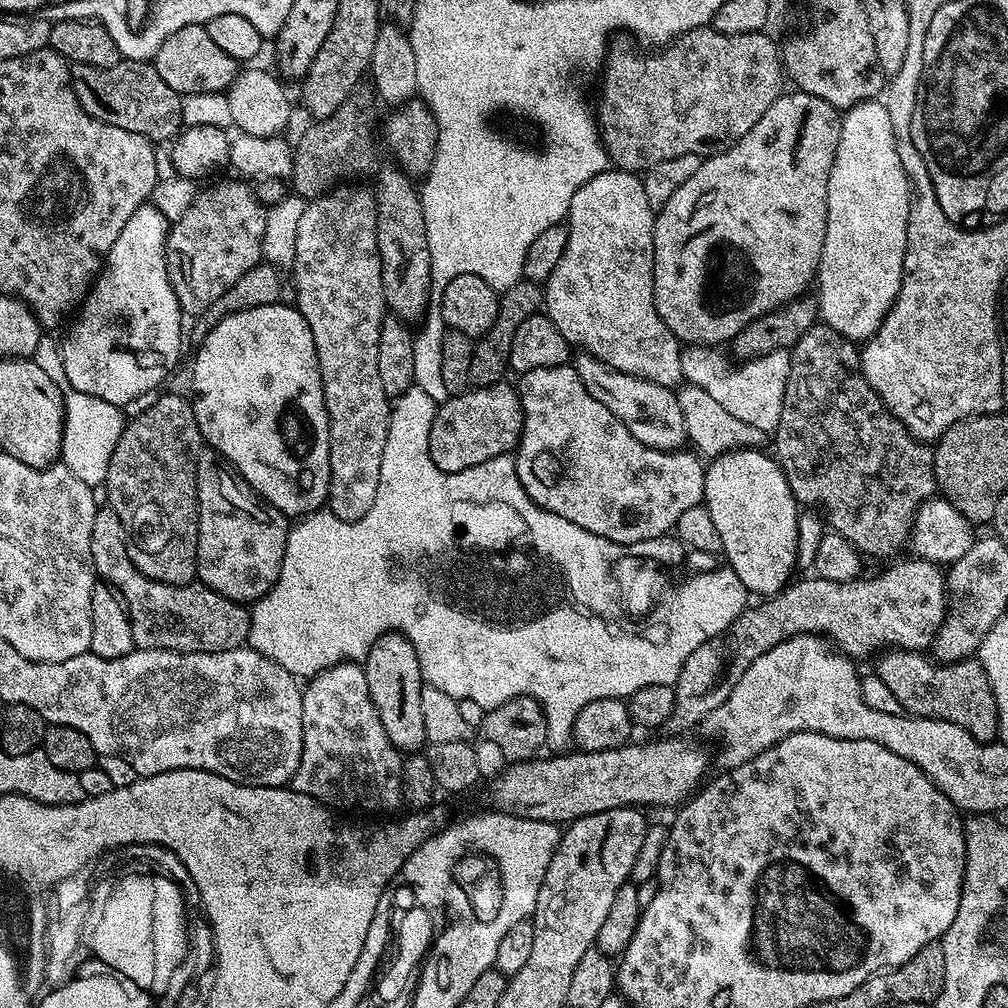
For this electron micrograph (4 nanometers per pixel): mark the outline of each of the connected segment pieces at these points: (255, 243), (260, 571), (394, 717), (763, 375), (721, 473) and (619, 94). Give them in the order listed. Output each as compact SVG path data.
M243 179L220 180L212 184L208 189L197 191L194 202L182 218L171 221L168 230L168 277L172 283L174 294L180 303L181 313L188 312L192 318L197 318L230 286L236 282L248 270L262 260L262 234L266 234L266 218L268 217L266 206L254 191L251 183Z
M209 447L196 456L196 497L200 507L196 580L231 600L262 599L278 582L282 570L289 517L265 506L251 491L245 490Z
M399 630L382 634L374 642L374 646L370 646L362 667L366 674L370 698L374 702L374 710L378 710L378 718L382 718L382 726L386 729L386 738L390 738L392 745L401 754L419 753L426 744L426 725L422 723L424 676L420 672L418 654L414 646Z
M703 344L681 347L680 361L684 380L705 388L725 410L730 410L734 418L742 418L749 426L772 434L782 418L782 402L786 394L786 382L790 374L790 355L787 351L776 351L756 359L745 359L737 363L733 372L728 372L728 364L720 350L706 350Z
M736 448L733 452L724 452L720 456L715 457L705 467L704 470L704 504L707 507L710 518L714 522L714 526L718 529L718 538L722 538L722 556L727 567L734 570L734 574L738 574L738 578L742 578L742 586L747 588L749 593L755 594L757 597L767 598L775 596L781 592L783 588L787 588L790 581L793 579L794 573L797 571L796 551L798 550L798 526L799 518L802 515L801 509L796 503L794 494L790 490L790 486L786 482L784 472L780 468L779 463L771 455L767 456L767 451L758 448Z
M705 26L683 32L671 44L653 51L656 52L653 56L635 56L631 52L631 42L633 43L631 39L622 41L617 48L609 47L602 65L604 93L601 94L600 101L594 104L594 119L604 141L604 149L608 152L609 161L619 171L643 174L650 166L658 166L658 162L666 162L666 158L679 158L681 154L698 154L701 158L715 156L736 143L737 140L741 140L746 134L750 134L754 122L758 122L758 118L762 118L762 114L766 114L766 110L770 110L772 103L781 96L782 89L785 87L785 85L783 86L784 80L786 84L781 49L778 44L776 48L775 42L768 35L767 31L751 32L750 34L722 34L714 27Z

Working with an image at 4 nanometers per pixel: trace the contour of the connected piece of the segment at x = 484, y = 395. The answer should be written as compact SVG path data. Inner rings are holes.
M507 382L487 384L484 388L469 387L460 396L448 396L437 407L434 422L430 426L428 453L443 472L461 472L470 466L478 466L487 460L509 455L520 443L524 429L524 415L520 394Z

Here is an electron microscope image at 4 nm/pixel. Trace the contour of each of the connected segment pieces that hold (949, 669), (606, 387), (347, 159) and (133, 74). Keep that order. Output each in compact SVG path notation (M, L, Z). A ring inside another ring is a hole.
M888 650L876 662L874 674L882 678L886 687L894 693L894 698L902 702L905 713L954 722L954 726L962 726L962 730L985 742L995 741L999 737L998 706L986 678L986 670L980 665L979 659L937 663L920 652Z
M581 351L579 355L577 360L575 357L574 367L578 378L582 378L582 386L586 386L586 390L590 390L590 394L598 398L598 402L602 402L602 406L606 406L606 410L610 410L610 414L614 414L614 418L634 434L634 438L638 438L638 442L663 452L685 447L688 434L682 418L682 406L678 406L673 389L630 374L613 372L589 352Z
M366 84L361 85L360 87L357 87L356 91L353 92L351 96L348 96L346 102L344 102L342 106L340 106L332 116L327 116L325 119L322 119L322 120L313 121L310 124L310 127L308 127L303 132L299 142L296 142L295 146L293 147L292 175L290 177L290 186L295 195L300 196L307 200L316 199L322 193L328 191L329 189L331 189L332 187L335 187L336 185L339 185L340 183L343 183L344 181L347 181L353 178L360 178L356 176L360 176L366 173L373 166L374 160L376 158L376 140L378 144L378 138L377 138L377 135L376 135L376 138L374 136L374 104L372 100L374 101L374 94L373 94L373 91L371 90L371 87Z
M130 60L109 68L72 64L71 69L72 89L86 114L110 126L142 134L153 142L171 141L181 131L181 95L162 82L155 63Z

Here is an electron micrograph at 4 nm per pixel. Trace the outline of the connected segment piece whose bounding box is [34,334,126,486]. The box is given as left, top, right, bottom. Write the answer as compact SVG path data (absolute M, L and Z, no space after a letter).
M52 334L45 335L38 342L38 350L34 357L36 364L54 378L64 395L64 433L62 434L62 450L60 460L68 467L74 478L87 484L103 484L110 470L110 458L114 454L114 446L118 446L118 438L126 423L121 405L102 402L102 398L94 398L92 394L82 394L82 390L74 390L70 386L70 378L66 378L66 366L62 366L62 354L58 340Z

